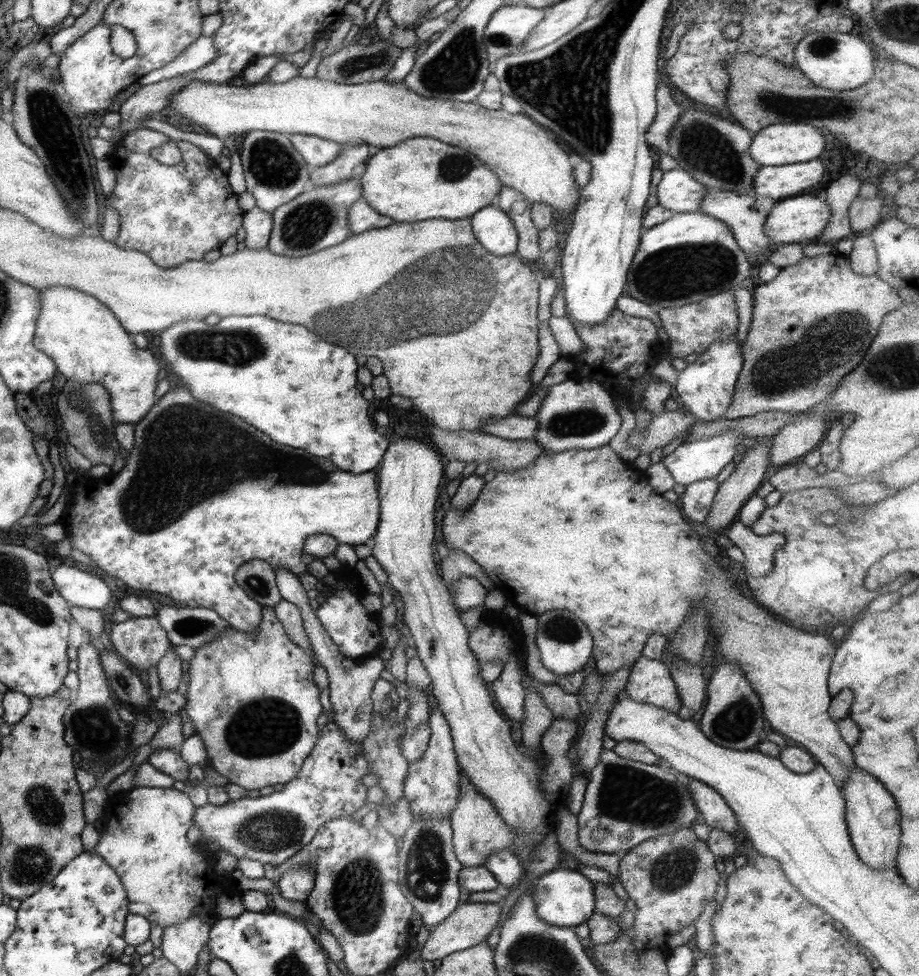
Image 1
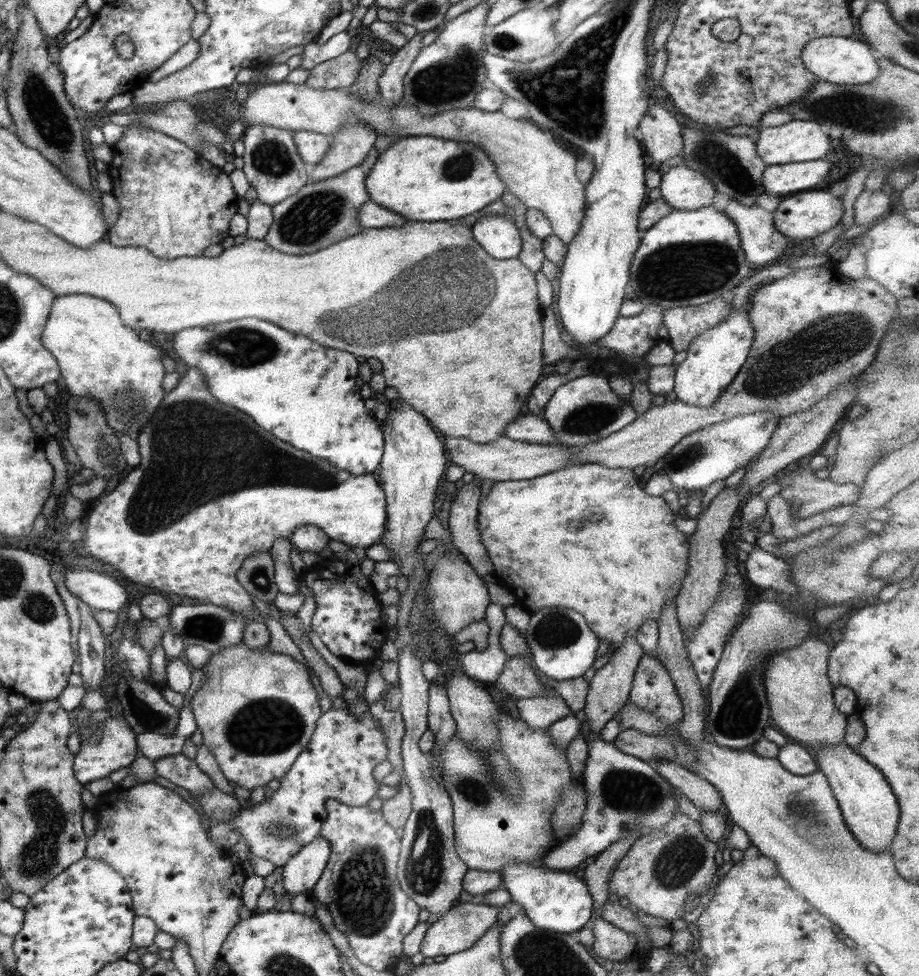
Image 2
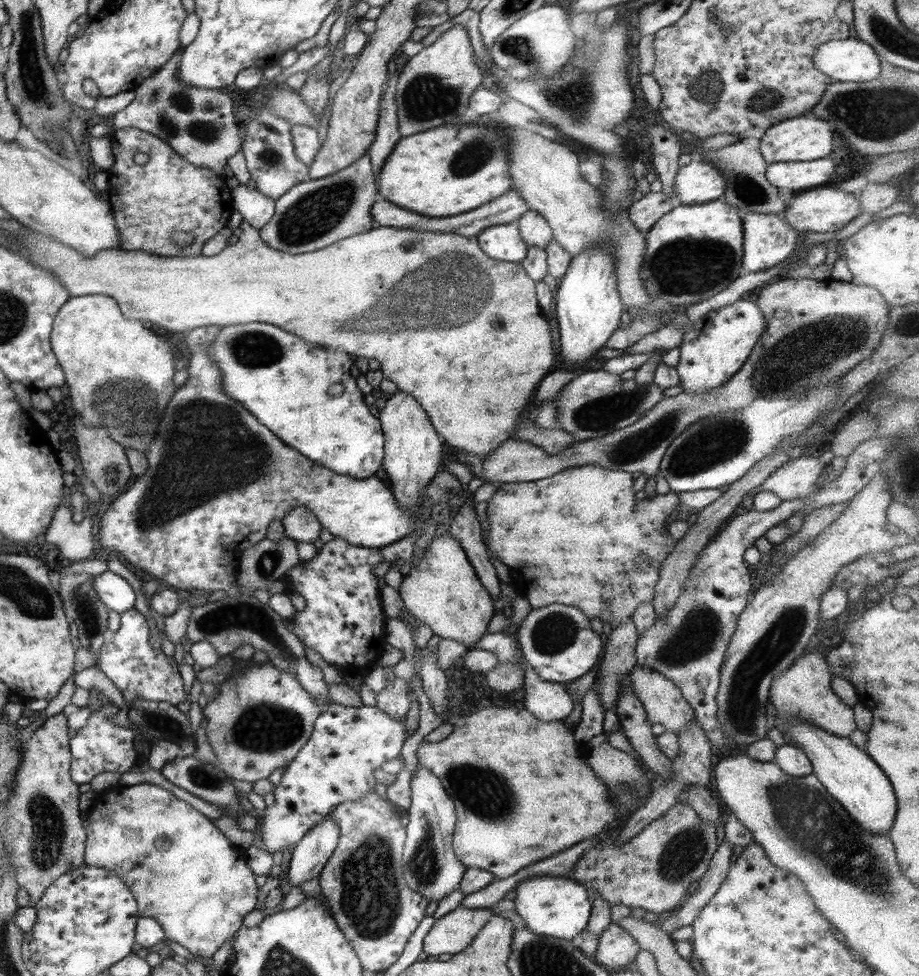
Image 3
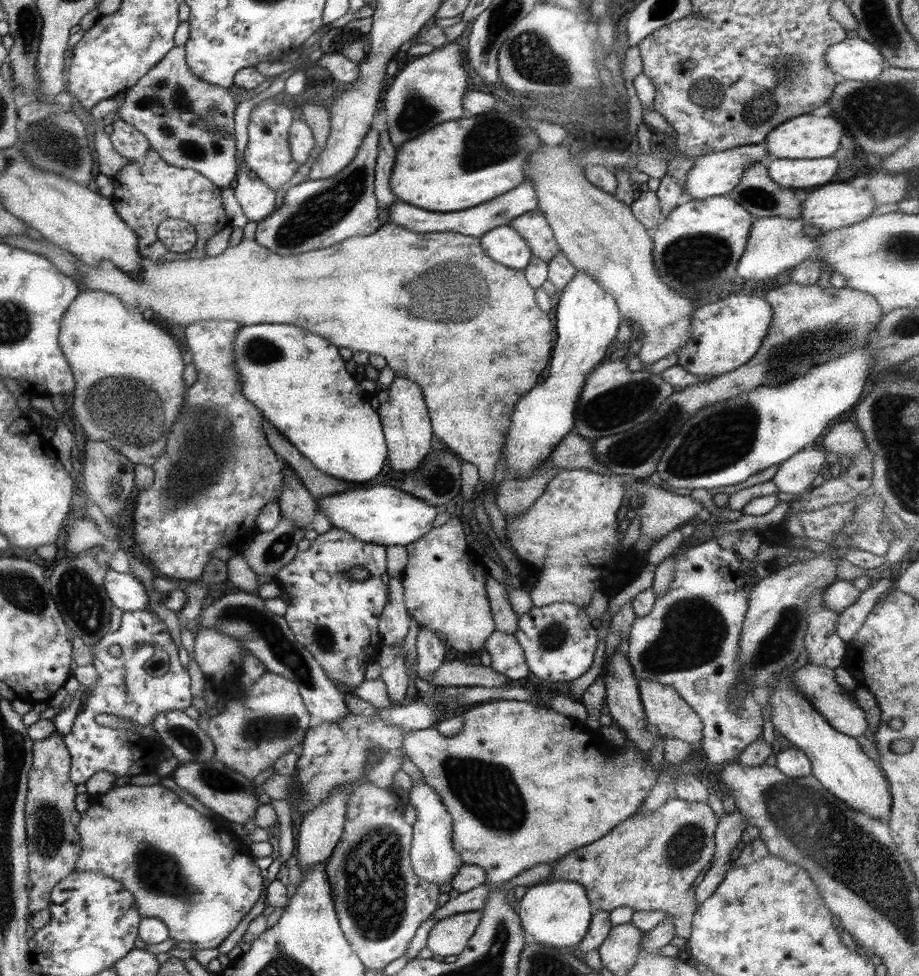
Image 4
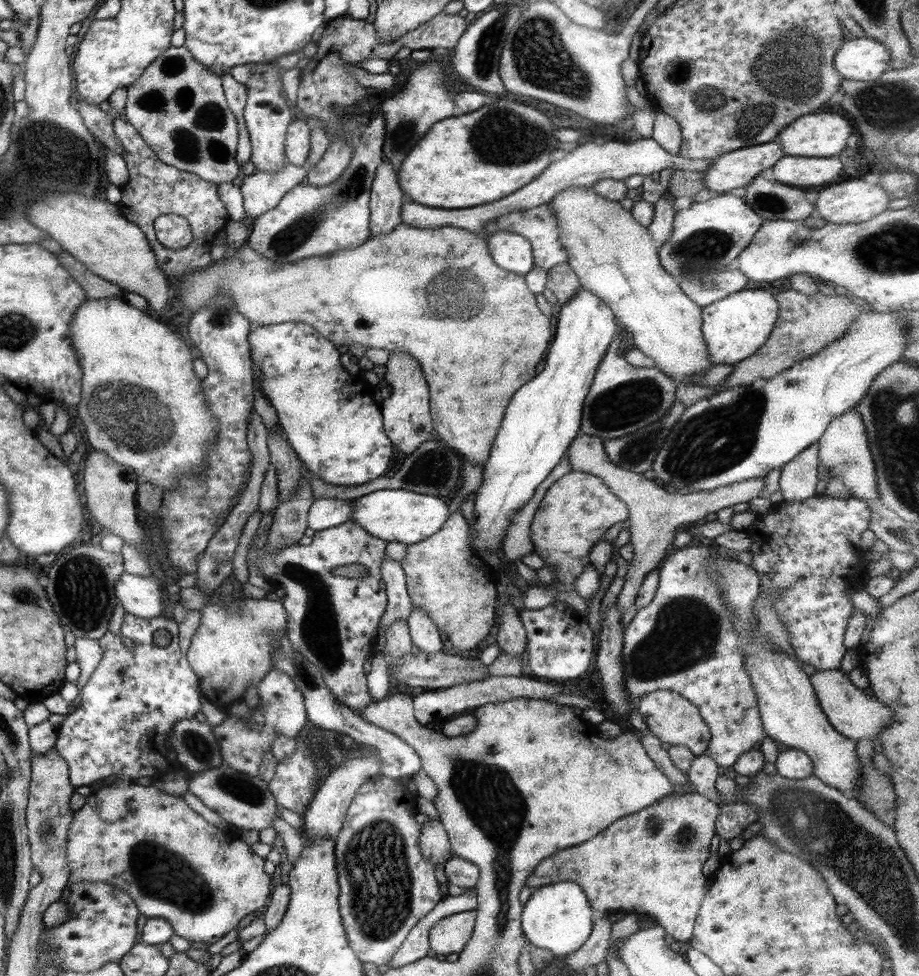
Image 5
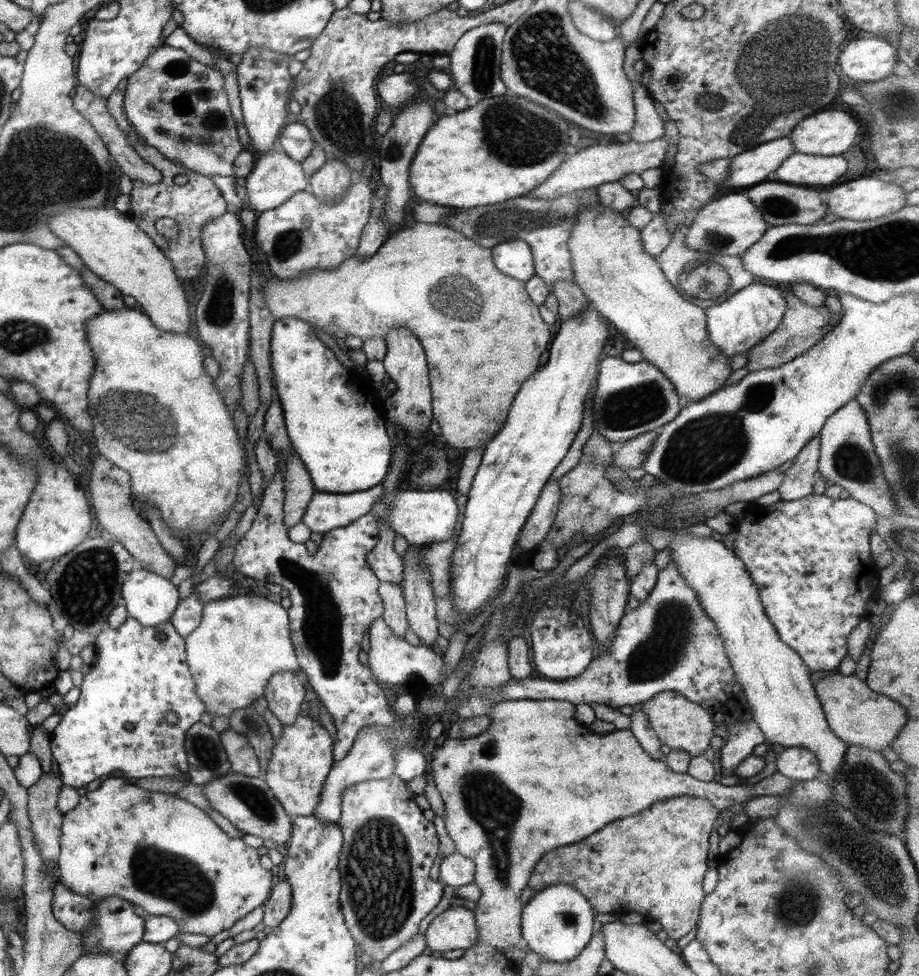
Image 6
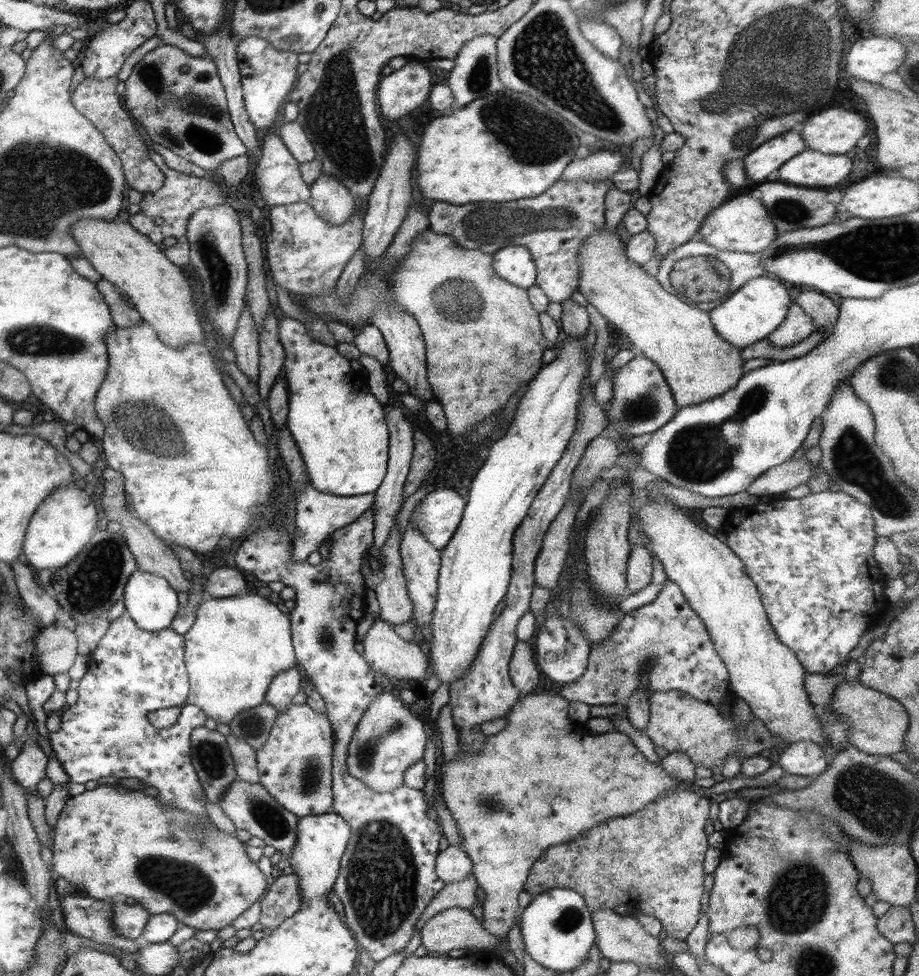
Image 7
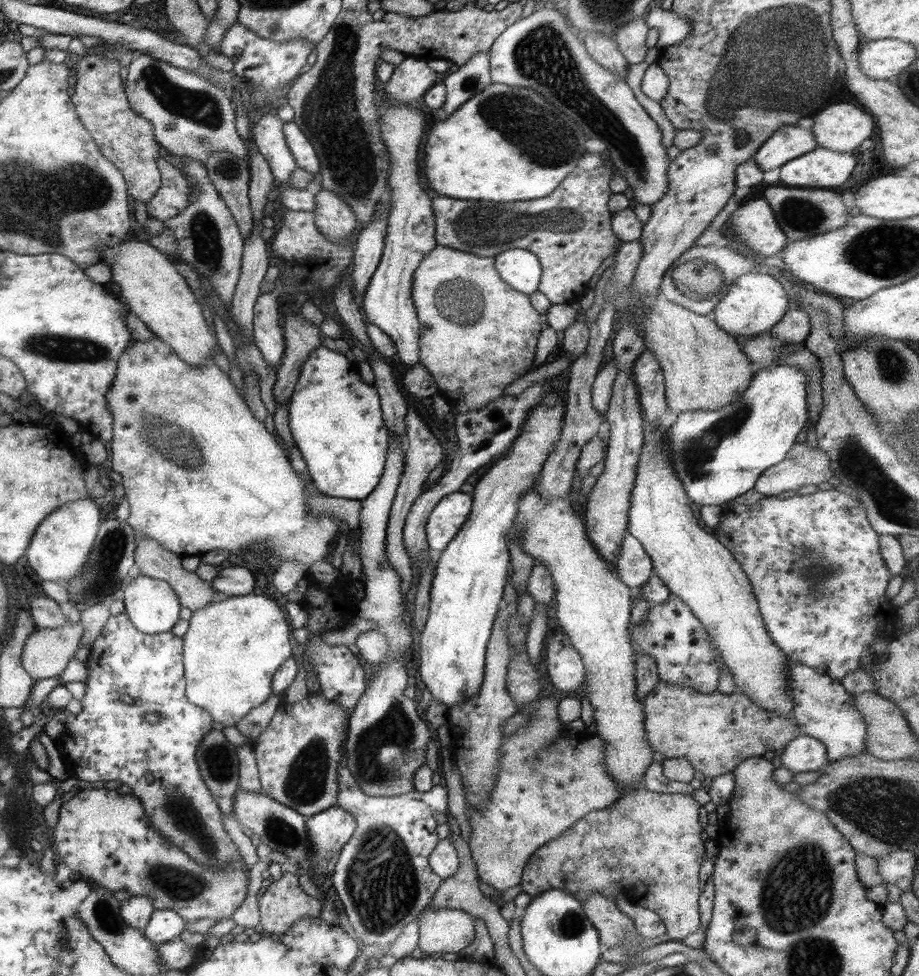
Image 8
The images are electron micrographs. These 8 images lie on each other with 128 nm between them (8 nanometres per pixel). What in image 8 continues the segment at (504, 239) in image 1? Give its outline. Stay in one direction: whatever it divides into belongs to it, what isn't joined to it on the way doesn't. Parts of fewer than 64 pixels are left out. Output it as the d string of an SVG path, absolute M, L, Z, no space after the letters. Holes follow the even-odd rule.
M523 248L503 250L493 257L493 266L499 278L521 294L533 294L541 274L537 257Z

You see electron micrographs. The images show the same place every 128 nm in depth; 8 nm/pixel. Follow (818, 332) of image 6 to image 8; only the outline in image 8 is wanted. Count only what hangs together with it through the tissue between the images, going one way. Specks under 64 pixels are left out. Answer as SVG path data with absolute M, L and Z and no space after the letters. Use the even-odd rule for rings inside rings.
M803 308L787 309L779 322L775 323L769 333L785 343L799 344L803 342L810 331L809 315Z

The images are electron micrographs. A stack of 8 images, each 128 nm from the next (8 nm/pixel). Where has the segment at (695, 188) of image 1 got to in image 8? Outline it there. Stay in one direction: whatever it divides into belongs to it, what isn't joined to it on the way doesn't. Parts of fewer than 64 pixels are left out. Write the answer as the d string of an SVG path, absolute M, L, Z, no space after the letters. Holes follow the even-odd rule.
M787 125L775 130L767 138L767 142L755 152L753 161L763 172L779 168L791 158L797 158L799 154L805 154L807 150L813 150L817 144L813 140L811 130L799 128L795 125Z

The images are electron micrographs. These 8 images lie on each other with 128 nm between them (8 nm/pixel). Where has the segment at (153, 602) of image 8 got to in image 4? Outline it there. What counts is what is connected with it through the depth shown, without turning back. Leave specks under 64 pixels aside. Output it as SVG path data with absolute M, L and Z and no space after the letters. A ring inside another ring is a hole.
M109 568L103 587L112 605L121 612L145 610L148 596L142 584L132 575L114 572Z

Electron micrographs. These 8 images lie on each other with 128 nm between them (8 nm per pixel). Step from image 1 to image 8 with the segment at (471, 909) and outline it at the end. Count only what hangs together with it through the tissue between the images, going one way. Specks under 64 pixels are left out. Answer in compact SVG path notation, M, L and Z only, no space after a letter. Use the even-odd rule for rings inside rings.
M462 910L423 911L417 919L417 948L424 956L459 952L474 939L474 918Z

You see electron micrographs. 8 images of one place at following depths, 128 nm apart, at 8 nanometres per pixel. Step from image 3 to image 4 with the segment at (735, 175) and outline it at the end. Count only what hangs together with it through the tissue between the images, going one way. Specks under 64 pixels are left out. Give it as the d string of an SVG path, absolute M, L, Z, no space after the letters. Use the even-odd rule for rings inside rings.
M759 162L745 166L739 182L726 196L739 202L743 210L755 221L759 218L786 216L798 219L801 205L791 190L775 184L767 174L767 168Z

